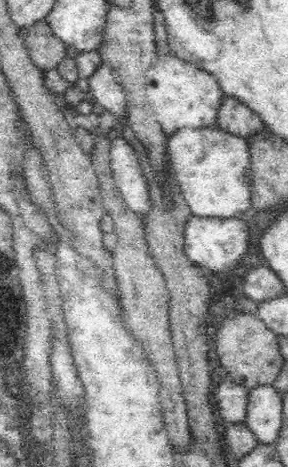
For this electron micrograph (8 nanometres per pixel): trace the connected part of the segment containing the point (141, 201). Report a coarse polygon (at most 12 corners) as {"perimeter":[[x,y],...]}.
{"perimeter":[[122,135],[112,139],[116,187],[132,211],[150,207],[138,153]]}

